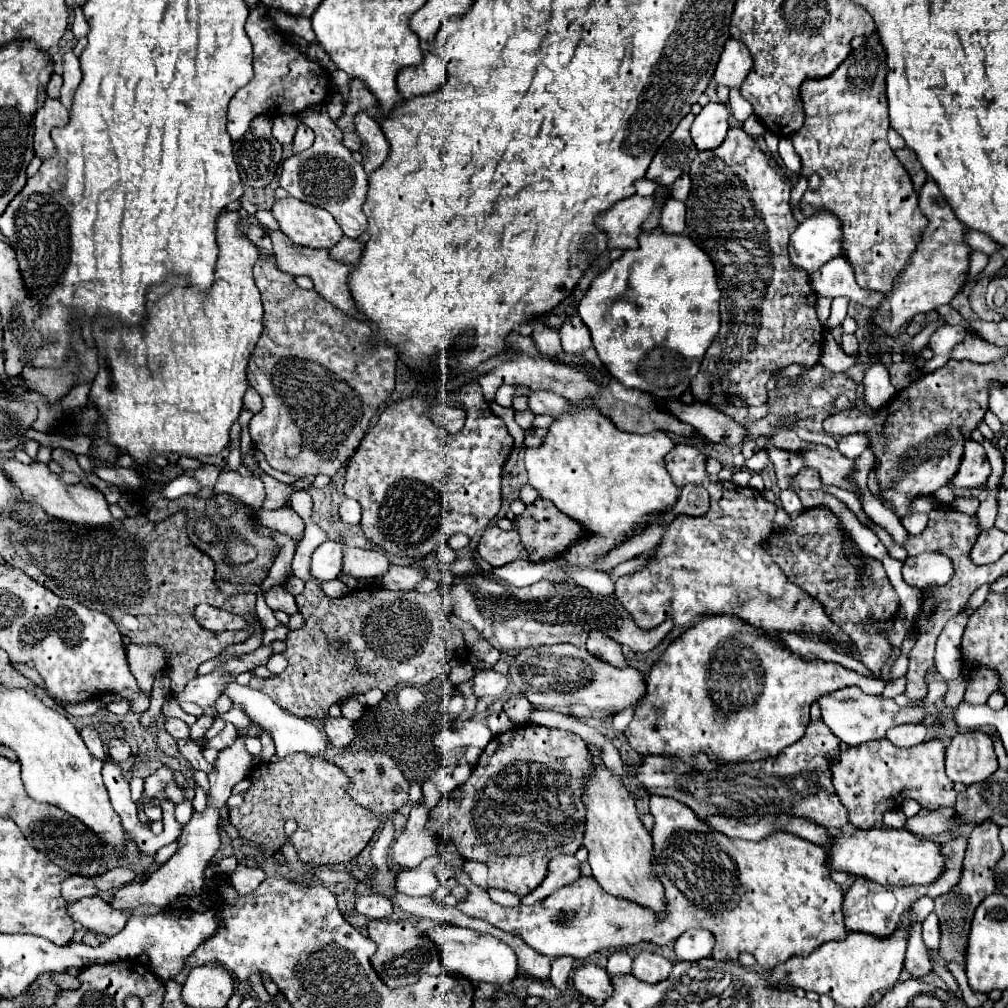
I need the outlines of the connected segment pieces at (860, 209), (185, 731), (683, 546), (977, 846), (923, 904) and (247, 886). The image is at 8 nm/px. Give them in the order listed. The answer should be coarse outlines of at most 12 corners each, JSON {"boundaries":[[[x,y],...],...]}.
{"boundaries":[[[873,33],[801,85],[801,213],[889,293],[927,217],[887,143]],[[165,719],[169,735],[189,739],[189,725],[181,719]],[[733,481],[679,515],[615,597],[641,629],[733,615],[833,635],[759,545],[773,503]],[[999,827],[971,831],[959,883],[935,899],[937,953],[965,969],[973,913],[995,891]],[[933,899],[913,903],[913,919],[923,921],[933,911]],[[243,863],[231,873],[237,893],[253,893],[263,879],[263,869]]]}

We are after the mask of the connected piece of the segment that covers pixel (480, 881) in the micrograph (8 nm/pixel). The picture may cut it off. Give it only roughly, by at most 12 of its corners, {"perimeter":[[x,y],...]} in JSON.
{"perimeter":[[465,861],[463,869],[475,885],[487,887],[483,863]]}

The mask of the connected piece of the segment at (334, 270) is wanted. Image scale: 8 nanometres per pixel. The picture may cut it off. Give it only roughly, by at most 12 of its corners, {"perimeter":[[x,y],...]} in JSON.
{"perimeter":[[283,231],[271,237],[277,267],[307,275],[331,305],[363,319],[347,287],[351,265],[325,249],[295,245]]}

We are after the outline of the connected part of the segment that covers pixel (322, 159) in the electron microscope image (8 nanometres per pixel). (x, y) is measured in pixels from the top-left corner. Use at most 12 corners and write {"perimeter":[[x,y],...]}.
{"perimeter":[[325,105],[299,119],[315,131],[285,161],[279,185],[327,209],[343,233],[367,229],[367,173]]}

